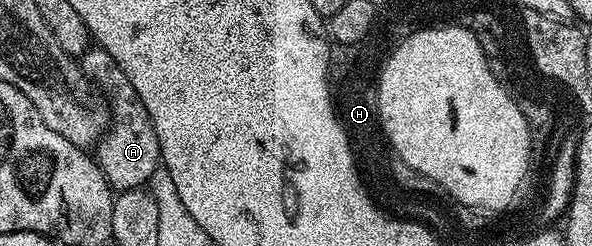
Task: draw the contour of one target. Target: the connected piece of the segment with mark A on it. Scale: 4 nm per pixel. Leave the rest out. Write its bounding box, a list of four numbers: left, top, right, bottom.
[80,45,162,192]

